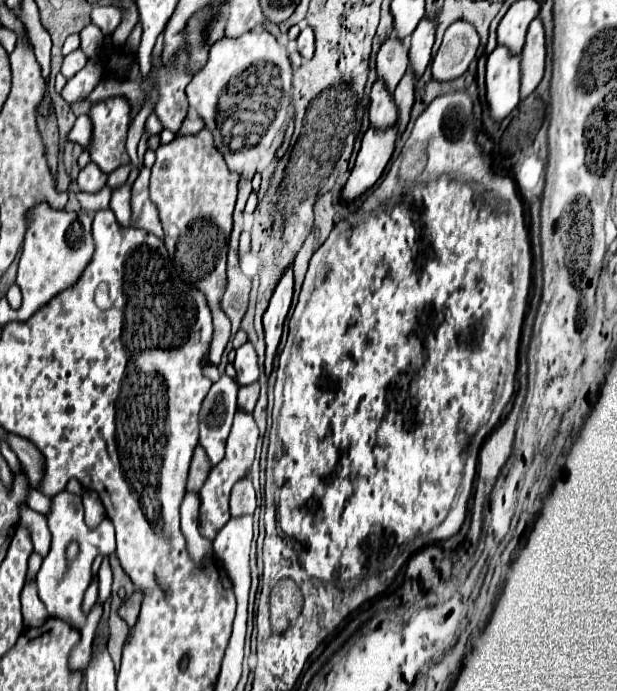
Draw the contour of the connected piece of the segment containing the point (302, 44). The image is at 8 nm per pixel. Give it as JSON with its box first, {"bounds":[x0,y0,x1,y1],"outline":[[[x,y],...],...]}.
{"bounds":[297,27,315,59],"outline":[[[305,27],[299,33],[299,37],[297,37],[297,49],[299,49],[299,53],[301,53],[303,59],[311,59],[313,57],[313,49],[315,49],[313,41],[315,41],[313,39],[313,29],[311,27]]]}

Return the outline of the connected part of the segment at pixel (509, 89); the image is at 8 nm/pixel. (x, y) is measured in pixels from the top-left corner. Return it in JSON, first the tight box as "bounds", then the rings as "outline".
{"bounds":[485,47,519,119],"outline":[[[497,47],[487,57],[485,87],[491,119],[505,119],[519,103],[519,55],[513,57],[507,47]]]}

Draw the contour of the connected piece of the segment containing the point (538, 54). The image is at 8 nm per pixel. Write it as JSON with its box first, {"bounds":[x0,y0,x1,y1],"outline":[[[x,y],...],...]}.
{"bounds":[521,19,545,99],"outline":[[[533,19],[521,51],[521,99],[529,97],[545,71],[545,31],[541,19]]]}

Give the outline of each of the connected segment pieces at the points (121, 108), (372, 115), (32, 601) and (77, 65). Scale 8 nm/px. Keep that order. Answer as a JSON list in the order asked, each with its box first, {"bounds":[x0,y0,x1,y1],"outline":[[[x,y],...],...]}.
[{"bounds":[87,97,133,173],"outline":[[[111,97],[91,107],[89,117],[93,121],[93,139],[87,149],[91,151],[91,161],[105,173],[131,163],[125,151],[131,111],[133,107],[127,97]]]},{"bounds":[369,81,397,129],"outline":[[[375,81],[371,87],[371,103],[369,103],[369,123],[375,129],[387,129],[393,127],[397,121],[397,109],[393,99],[389,97],[383,81]]]},{"bounds":[21,583,49,627],"outline":[[[35,583],[25,585],[21,597],[23,597],[23,619],[25,619],[27,627],[41,627],[47,621],[49,613],[45,611],[45,605],[37,597]]]},{"bounds":[61,47,87,79],"outline":[[[81,47],[79,49],[75,49],[71,55],[67,55],[65,59],[63,59],[63,67],[61,67],[61,73],[67,77],[67,79],[71,79],[77,71],[81,71],[83,67],[85,67],[85,63],[87,63],[87,55],[81,51]]]}]

